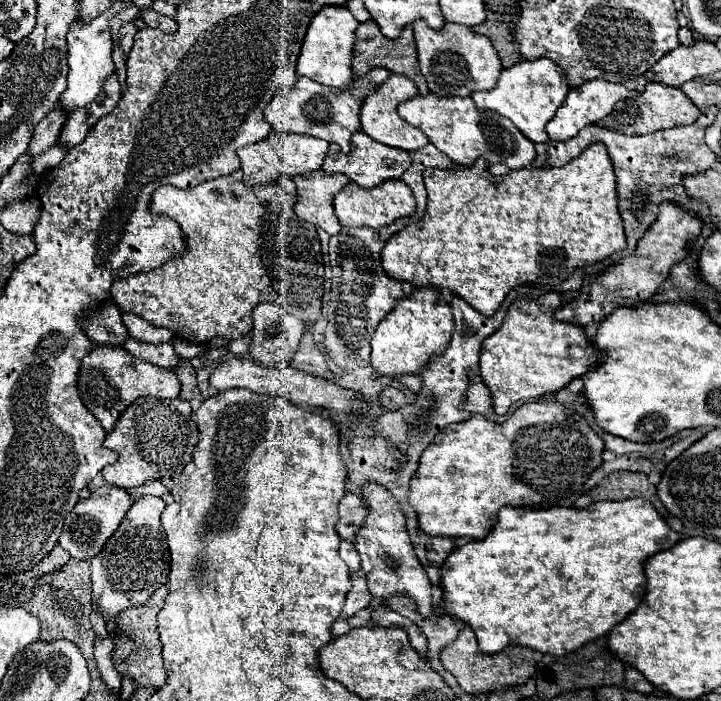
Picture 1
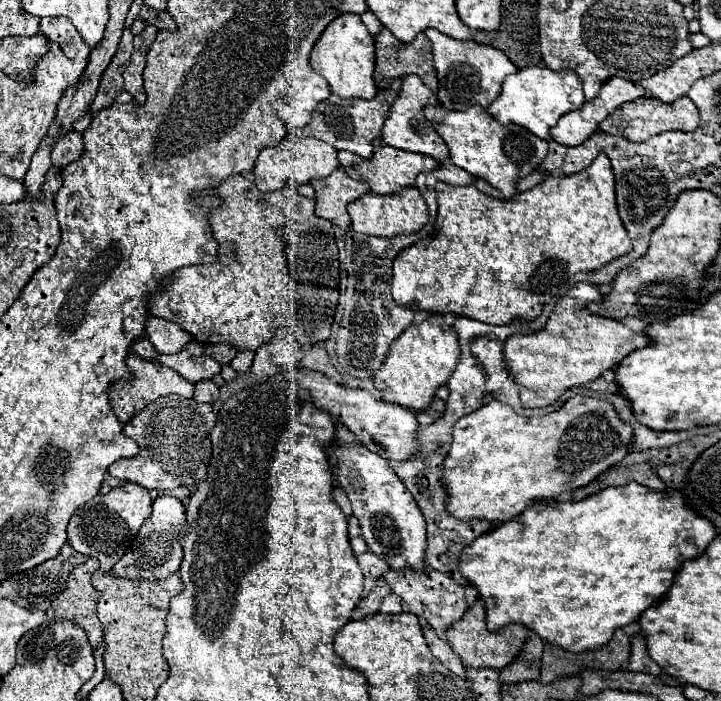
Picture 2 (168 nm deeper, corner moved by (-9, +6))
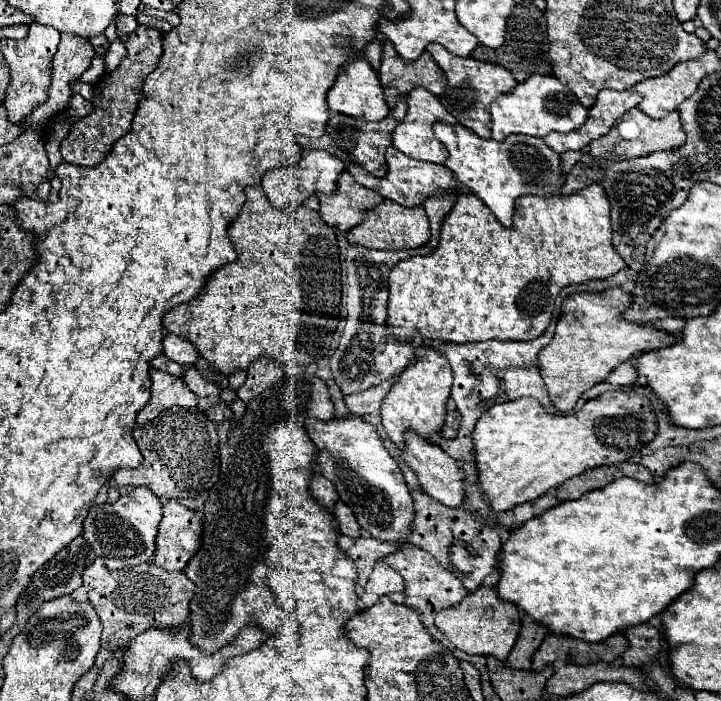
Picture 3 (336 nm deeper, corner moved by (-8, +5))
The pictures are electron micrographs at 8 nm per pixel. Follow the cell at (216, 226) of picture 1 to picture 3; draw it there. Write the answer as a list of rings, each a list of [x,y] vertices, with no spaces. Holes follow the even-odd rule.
[[[261,185],[247,187],[245,197],[247,201],[243,203],[239,217],[229,225],[229,239],[239,259],[213,271],[195,299],[167,311],[163,315],[163,327],[169,333],[189,339],[199,355],[225,375],[233,369],[247,369],[251,361],[261,355],[275,357],[285,365],[315,363],[319,361],[319,315],[339,315],[341,275],[335,233],[327,227],[327,231],[319,235],[319,213],[303,205],[295,211],[277,211],[265,197]]]

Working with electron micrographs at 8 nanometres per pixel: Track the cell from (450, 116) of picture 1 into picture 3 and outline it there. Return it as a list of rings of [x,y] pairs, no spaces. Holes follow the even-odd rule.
[[[435,123],[433,131],[449,151],[445,165],[495,213],[495,217],[505,227],[511,225],[517,197],[553,195],[559,193],[555,185],[563,185],[563,175],[559,171],[559,155],[555,155],[555,151],[551,151],[543,139],[511,135],[503,143],[499,143],[495,139],[483,139],[475,135],[475,131],[471,133],[471,129],[459,123]]]

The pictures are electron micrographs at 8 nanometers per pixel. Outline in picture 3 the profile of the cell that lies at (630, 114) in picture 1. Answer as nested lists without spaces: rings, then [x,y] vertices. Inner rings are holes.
[[[635,107],[635,109],[627,111],[627,115],[623,115],[619,119],[619,123],[615,123],[607,135],[591,141],[587,151],[593,157],[601,157],[601,159],[633,159],[633,157],[639,157],[639,155],[649,155],[653,151],[677,149],[685,141],[687,141],[687,135],[683,131],[679,111],[667,113],[661,119],[651,119],[649,115],[643,115],[643,111],[639,111]]]

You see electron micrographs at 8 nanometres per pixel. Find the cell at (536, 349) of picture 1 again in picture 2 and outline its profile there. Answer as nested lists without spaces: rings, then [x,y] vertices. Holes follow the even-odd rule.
[[[577,283],[566,296],[558,300],[544,330],[528,336],[510,336],[504,356],[510,374],[520,386],[524,408],[544,408],[554,404],[566,390],[582,386],[602,376],[602,372],[616,368],[632,350],[650,344],[646,334],[632,334],[630,328],[618,320],[596,316],[588,310],[590,302],[601,302],[597,286]]]

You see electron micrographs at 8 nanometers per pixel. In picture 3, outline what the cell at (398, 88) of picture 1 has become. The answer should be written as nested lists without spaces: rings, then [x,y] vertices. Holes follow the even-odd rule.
[[[423,87],[411,89],[409,95],[407,95],[407,113],[405,113],[405,119],[393,131],[393,139],[391,139],[393,141],[393,147],[399,149],[401,153],[405,153],[407,157],[443,165],[445,163],[445,147],[443,147],[443,143],[439,143],[439,139],[433,133],[433,123],[435,121],[455,123],[455,117],[449,115],[449,111],[441,105],[441,101],[439,101],[437,95],[431,95]]]

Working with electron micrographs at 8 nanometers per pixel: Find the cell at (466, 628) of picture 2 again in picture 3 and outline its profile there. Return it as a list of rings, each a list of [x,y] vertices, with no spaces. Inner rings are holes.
[[[479,587],[477,591],[469,593],[459,605],[439,611],[439,615],[435,617],[435,625],[457,649],[465,651],[467,655],[491,655],[499,661],[507,659],[521,629],[517,607],[499,601],[497,593],[487,587]]]

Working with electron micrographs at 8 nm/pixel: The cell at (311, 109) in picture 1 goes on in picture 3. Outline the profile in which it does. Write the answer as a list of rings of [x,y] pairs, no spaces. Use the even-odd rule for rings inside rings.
[[[401,95],[397,99],[397,107],[393,107],[387,119],[381,119],[381,121],[365,121],[365,119],[353,119],[349,115],[331,113],[325,133],[321,137],[297,137],[297,141],[303,149],[323,149],[345,163],[359,163],[375,177],[383,177],[387,171],[385,149],[391,145],[391,133],[397,127],[397,123],[405,117],[405,111],[407,111],[407,103],[405,103],[405,97]]]

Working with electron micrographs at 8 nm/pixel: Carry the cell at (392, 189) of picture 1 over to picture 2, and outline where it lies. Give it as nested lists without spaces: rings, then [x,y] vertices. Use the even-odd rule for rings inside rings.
[[[418,188],[404,190],[404,194],[388,194],[388,196],[376,196],[372,192],[360,196],[356,202],[348,206],[348,214],[352,218],[352,230],[362,232],[368,236],[382,236],[382,238],[392,238],[400,234],[414,234],[418,232],[426,222],[428,222],[428,208],[418,192]]]

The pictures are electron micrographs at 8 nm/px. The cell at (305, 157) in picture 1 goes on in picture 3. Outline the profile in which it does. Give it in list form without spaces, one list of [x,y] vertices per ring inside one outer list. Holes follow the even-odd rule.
[[[303,149],[301,161],[297,165],[275,167],[271,171],[265,171],[261,179],[261,187],[267,199],[271,201],[271,205],[279,209],[297,209],[313,193],[333,193],[337,187],[337,175],[343,169],[345,163],[341,159],[335,159],[335,155],[327,155],[327,151],[319,151],[319,149]]]

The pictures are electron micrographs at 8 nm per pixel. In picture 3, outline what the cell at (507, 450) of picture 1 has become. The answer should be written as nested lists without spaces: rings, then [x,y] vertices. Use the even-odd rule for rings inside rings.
[[[607,391],[589,399],[573,415],[549,415],[541,409],[539,401],[531,397],[497,403],[479,417],[471,433],[471,439],[475,441],[473,457],[477,467],[477,487],[495,513],[509,511],[525,501],[535,501],[549,489],[561,487],[569,477],[581,475],[587,469],[627,461],[637,449],[655,437],[655,429],[655,415],[651,413],[649,401],[625,391]]]

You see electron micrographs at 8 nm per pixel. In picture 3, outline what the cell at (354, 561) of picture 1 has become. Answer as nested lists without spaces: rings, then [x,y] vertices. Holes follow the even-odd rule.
[[[339,501],[339,503],[335,505],[333,513],[335,513],[337,521],[339,521],[341,533],[357,541],[357,539],[361,537],[361,527],[359,527],[359,523],[357,523],[357,519],[355,519],[353,511],[351,511],[351,509],[349,509],[349,507],[347,507],[343,501]]]

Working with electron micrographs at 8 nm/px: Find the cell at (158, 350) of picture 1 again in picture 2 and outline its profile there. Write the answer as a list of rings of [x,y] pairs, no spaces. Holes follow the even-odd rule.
[[[194,340],[188,342],[188,346],[180,354],[172,354],[172,356],[160,354],[158,362],[170,366],[192,384],[212,380],[216,374],[220,374],[220,368],[222,368],[214,358],[206,356],[202,350],[202,344]]]

